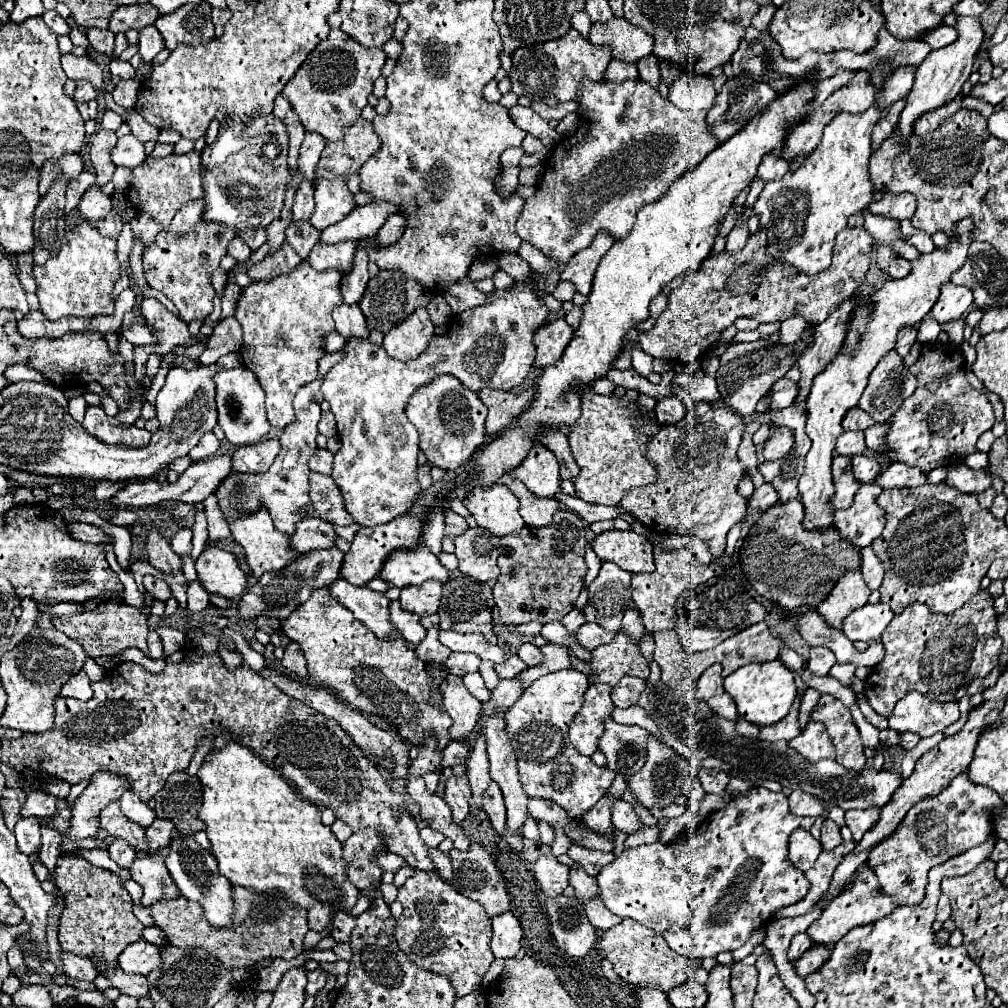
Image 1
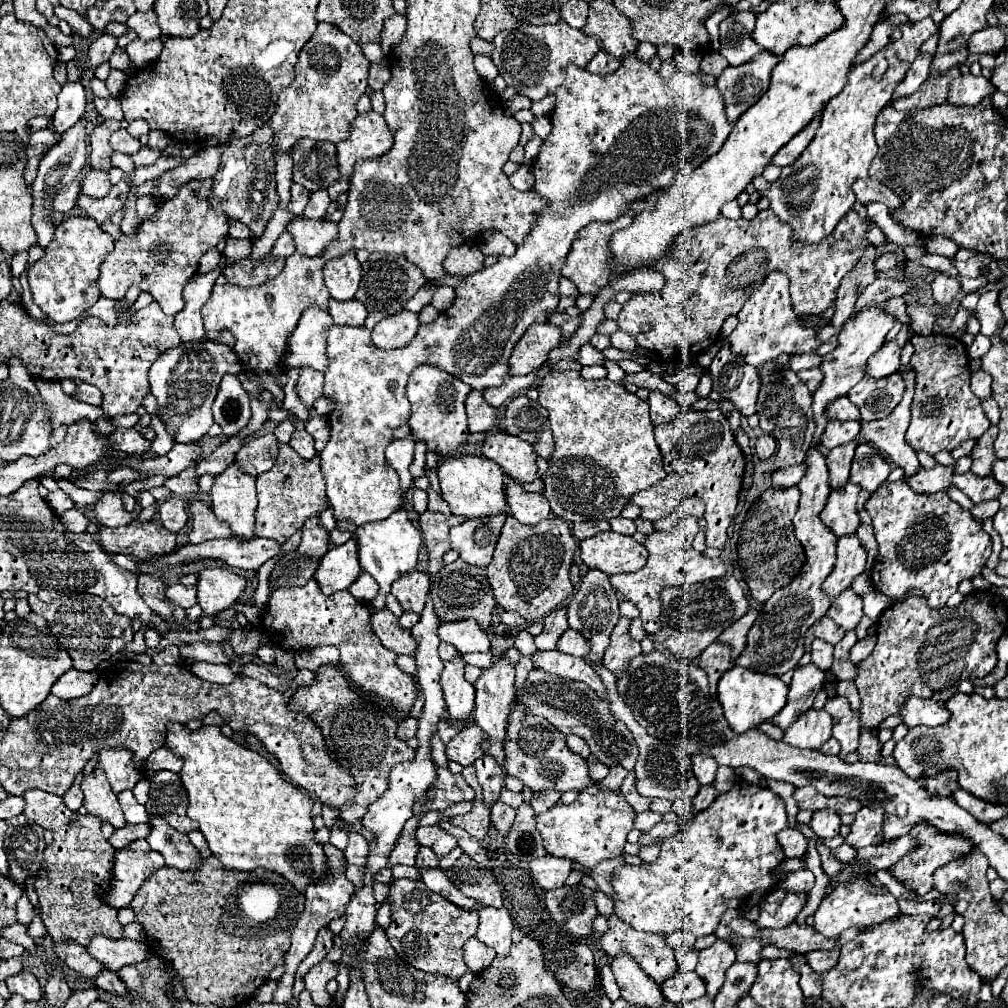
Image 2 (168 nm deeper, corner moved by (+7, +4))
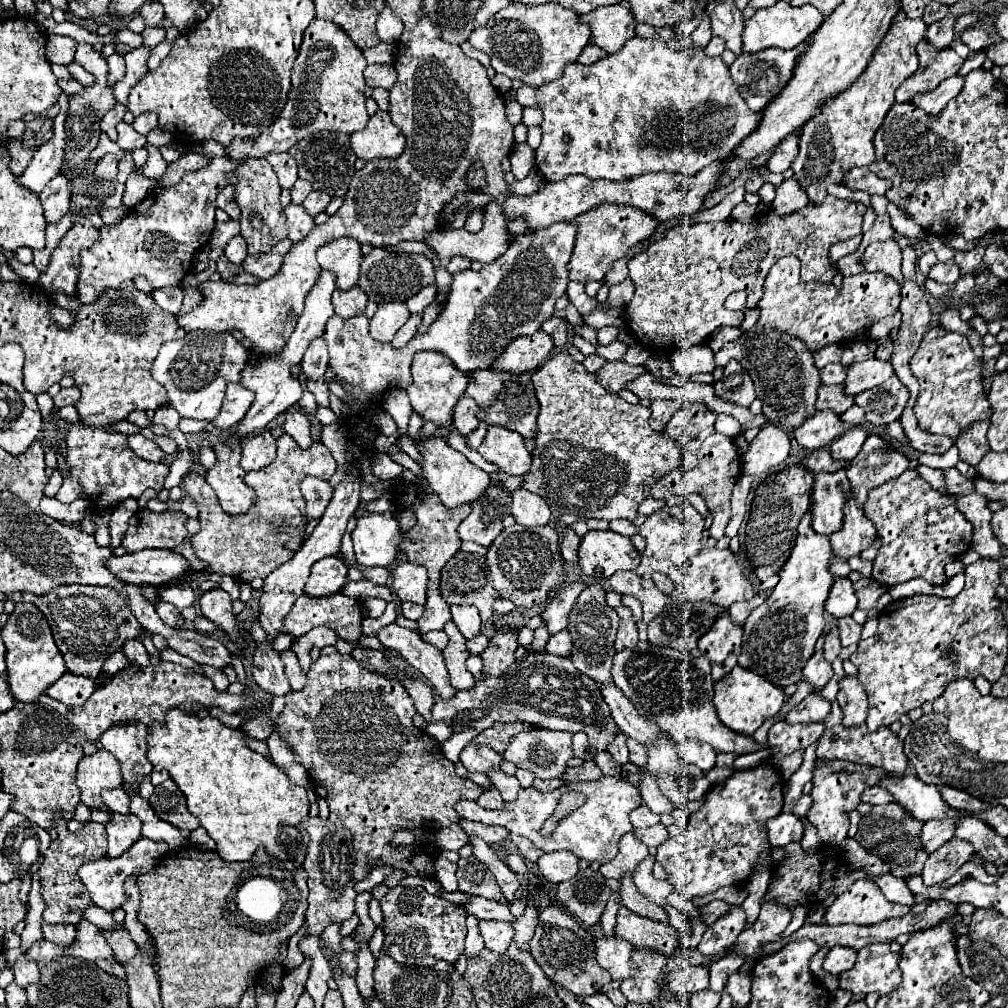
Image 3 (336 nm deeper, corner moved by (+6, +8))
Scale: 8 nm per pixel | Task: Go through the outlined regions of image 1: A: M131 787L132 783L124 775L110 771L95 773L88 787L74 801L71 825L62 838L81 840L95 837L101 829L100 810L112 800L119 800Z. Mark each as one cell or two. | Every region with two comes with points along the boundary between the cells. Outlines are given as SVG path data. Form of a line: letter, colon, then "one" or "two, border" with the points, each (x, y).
A: one

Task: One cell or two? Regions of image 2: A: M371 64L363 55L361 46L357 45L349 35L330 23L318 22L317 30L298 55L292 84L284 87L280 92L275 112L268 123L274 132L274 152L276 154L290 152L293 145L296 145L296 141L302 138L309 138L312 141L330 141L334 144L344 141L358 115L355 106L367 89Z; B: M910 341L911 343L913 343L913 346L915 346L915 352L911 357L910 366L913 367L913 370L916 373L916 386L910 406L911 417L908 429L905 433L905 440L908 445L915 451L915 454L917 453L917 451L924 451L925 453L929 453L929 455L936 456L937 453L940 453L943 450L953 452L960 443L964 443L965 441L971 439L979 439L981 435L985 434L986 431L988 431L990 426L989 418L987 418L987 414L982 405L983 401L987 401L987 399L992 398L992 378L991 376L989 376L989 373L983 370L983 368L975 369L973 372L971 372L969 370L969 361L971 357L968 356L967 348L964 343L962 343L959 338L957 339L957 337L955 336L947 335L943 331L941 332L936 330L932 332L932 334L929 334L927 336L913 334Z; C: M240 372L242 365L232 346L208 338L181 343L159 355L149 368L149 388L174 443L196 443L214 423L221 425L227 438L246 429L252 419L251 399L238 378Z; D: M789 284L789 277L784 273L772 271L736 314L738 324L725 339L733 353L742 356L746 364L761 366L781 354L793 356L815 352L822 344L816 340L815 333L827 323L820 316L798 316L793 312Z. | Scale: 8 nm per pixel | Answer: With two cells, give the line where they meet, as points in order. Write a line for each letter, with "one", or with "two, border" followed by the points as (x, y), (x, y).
A: one
B: two, border (971, 372), (969, 374), (970, 390), (982, 401)
C: two, border (237, 374), (227, 373), (218, 384), (218, 389), (211, 405), (211, 414), (215, 422)
D: one

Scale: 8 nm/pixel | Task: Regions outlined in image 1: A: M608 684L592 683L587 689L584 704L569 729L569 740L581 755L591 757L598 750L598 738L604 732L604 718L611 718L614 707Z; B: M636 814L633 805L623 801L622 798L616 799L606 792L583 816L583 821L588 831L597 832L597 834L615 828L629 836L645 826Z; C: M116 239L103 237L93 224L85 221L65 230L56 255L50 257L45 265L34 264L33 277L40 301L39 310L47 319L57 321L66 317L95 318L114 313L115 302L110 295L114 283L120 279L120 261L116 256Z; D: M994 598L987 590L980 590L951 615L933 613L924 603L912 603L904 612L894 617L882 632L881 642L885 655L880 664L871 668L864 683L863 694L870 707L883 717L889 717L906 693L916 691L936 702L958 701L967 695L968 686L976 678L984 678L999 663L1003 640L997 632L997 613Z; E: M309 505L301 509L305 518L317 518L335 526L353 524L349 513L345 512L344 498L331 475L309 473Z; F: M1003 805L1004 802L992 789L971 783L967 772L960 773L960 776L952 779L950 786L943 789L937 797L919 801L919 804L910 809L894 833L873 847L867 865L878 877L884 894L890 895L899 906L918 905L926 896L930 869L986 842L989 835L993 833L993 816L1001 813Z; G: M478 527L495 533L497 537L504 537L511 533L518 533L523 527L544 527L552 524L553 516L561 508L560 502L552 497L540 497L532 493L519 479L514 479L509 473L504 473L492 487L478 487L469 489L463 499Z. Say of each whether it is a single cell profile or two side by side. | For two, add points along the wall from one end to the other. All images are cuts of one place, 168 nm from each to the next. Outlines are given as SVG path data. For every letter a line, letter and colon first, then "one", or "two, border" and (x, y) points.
A: one
B: two, border (617, 799), (612, 806), (611, 821), (613, 827)
C: one
D: one
E: one
F: one
G: two, border (497, 484), (503, 484), (515, 495), (519, 503), (518, 512), (526, 525)

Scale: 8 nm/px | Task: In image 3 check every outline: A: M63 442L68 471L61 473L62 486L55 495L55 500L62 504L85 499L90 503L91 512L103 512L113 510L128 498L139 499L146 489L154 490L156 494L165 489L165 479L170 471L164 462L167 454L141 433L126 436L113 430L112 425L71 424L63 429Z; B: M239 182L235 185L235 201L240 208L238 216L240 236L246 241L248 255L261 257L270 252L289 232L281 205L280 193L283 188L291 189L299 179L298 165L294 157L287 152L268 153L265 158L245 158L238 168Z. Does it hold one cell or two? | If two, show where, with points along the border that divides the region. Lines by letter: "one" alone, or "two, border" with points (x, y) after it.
A: two, border (128, 436), (127, 442), (129, 446), (139, 456), (150, 461), (163, 462)
B: two, border (266, 158), (277, 177), (278, 184), (282, 188)

